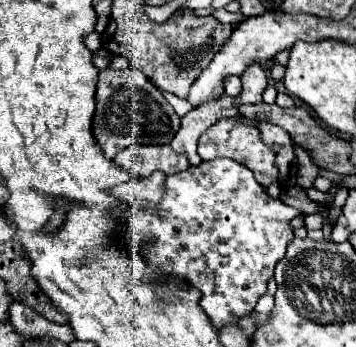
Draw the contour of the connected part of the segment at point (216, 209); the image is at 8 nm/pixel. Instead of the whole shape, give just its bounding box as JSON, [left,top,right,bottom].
[117,158,301,328]

